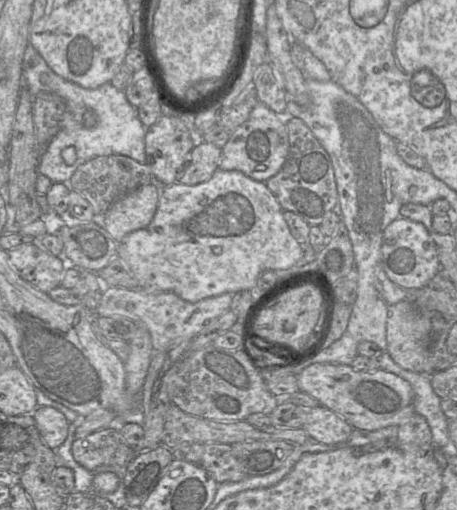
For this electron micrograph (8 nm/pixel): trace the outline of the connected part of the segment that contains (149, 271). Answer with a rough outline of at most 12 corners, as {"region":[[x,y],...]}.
{"region":[[265,182],[163,187],[118,244],[146,292],[251,290],[304,256]]}

